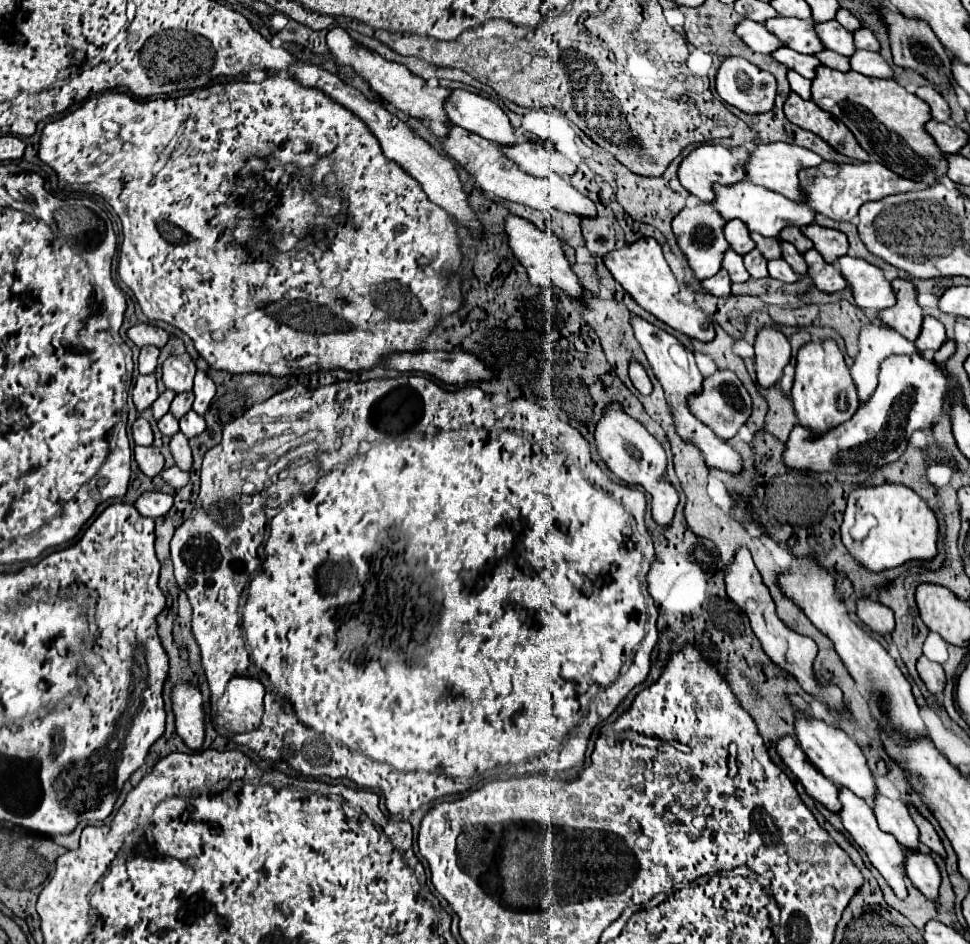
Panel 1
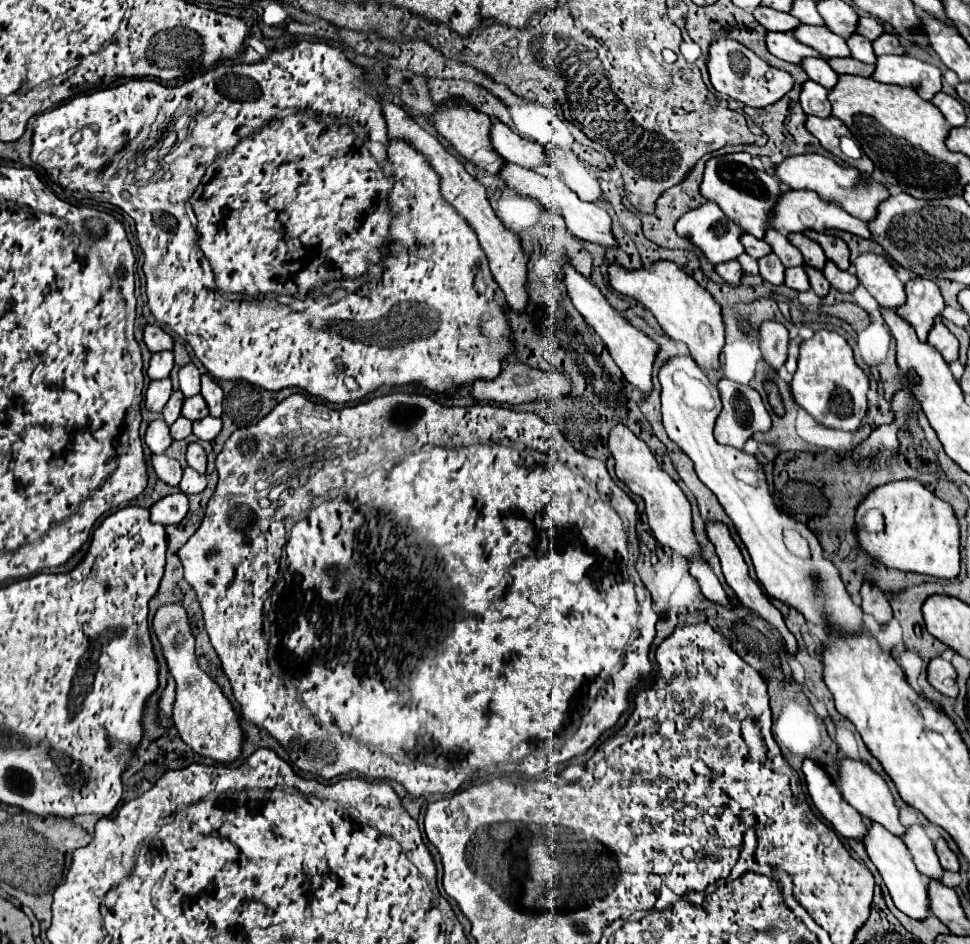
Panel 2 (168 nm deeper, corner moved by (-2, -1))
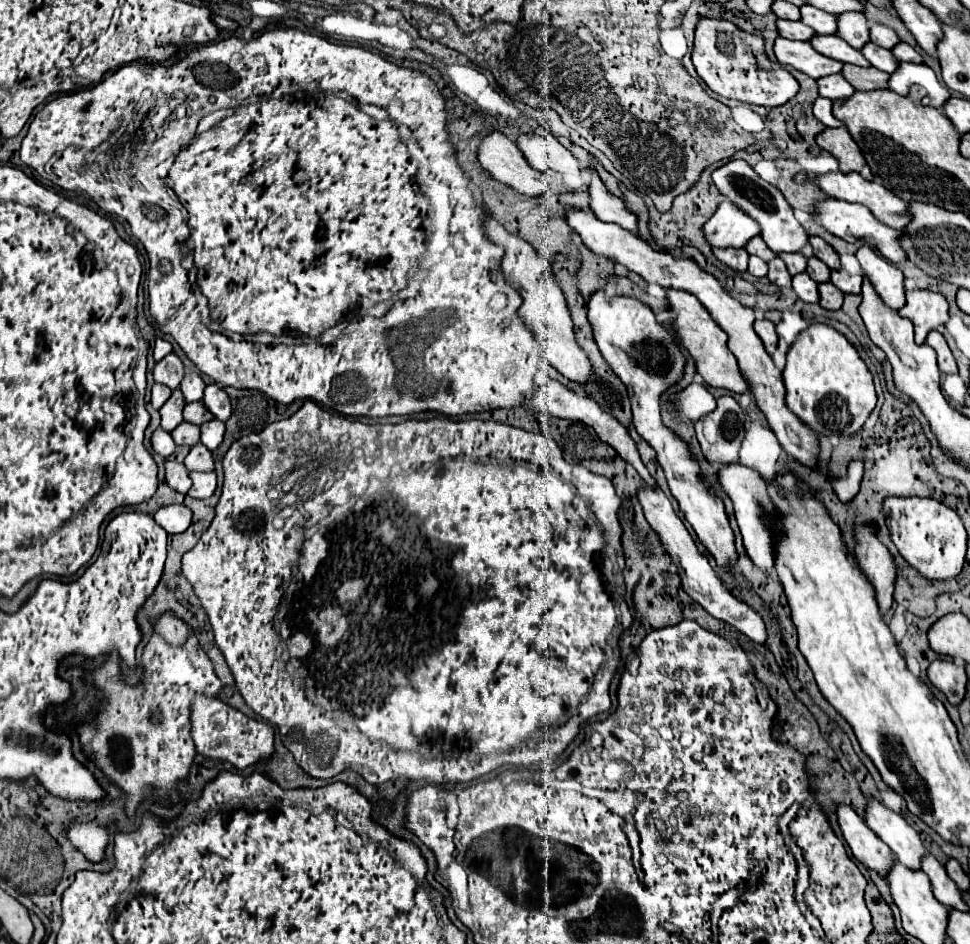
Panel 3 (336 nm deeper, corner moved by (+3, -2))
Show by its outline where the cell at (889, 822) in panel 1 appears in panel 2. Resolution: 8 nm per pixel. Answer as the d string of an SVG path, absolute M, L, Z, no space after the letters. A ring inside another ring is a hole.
M908 826L906 834L904 834L904 844L910 850L918 870L928 876L930 880L942 880L944 868L938 862L938 856L934 852L934 844L932 840L926 836L922 826Z

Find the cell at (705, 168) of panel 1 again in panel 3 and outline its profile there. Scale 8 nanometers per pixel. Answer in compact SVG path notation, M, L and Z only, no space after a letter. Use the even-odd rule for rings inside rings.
M733 159L721 165L719 169L715 169L711 179L721 195L725 195L733 205L737 205L741 211L745 211L747 215L751 215L751 219L759 223L761 239L767 243L767 247L773 253L783 253L783 251L795 253L795 251L801 251L801 247L807 243L807 233L801 227L801 223L795 219L793 209L785 201L783 193L775 185L763 181L747 161Z

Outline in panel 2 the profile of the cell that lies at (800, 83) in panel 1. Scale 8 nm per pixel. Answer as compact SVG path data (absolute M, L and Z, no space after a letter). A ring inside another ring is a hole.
M808 80L800 94L800 104L806 114L828 118L830 116L830 102L828 102L828 90L824 86Z

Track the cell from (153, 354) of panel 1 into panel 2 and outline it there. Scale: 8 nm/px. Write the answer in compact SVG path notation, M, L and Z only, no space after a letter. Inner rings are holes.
M158 352L152 356L150 360L150 368L148 368L148 376L152 380L160 380L160 378L168 378L170 372L174 368L174 356L172 352Z

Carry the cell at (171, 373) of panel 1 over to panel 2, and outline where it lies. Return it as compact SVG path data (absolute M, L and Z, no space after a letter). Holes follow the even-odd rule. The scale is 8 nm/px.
M194 364L182 366L178 372L178 378L180 378L180 390L186 398L200 394L200 372Z

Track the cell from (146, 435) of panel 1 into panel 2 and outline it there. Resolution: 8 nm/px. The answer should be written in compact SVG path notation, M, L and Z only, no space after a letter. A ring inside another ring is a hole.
M162 418L150 422L150 426L146 430L146 446L154 454L164 454L170 444L172 444L172 436L170 436L168 424Z

